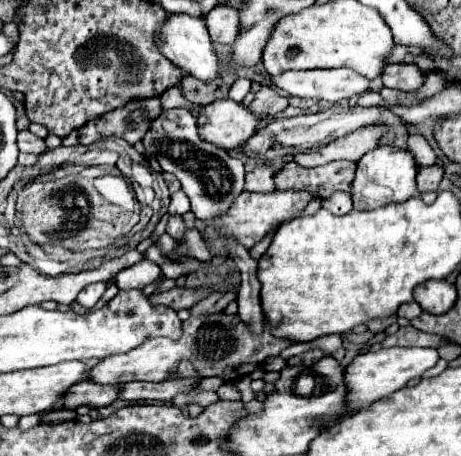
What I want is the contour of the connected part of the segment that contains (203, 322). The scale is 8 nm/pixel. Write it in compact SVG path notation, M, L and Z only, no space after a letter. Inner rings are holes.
M224 311L210 315L190 315L186 321L182 321L180 339L172 341L166 337L156 337L144 341L128 353L106 357L90 369L90 379L102 385L122 385L130 381L162 381L178 367L180 361L190 361L200 373L200 377L238 381L240 377L250 375L256 367L264 365L268 359L278 357L290 345L290 339L278 339L270 333L270 325L266 319L262 333L256 335L250 325L238 319L238 315L228 315Z

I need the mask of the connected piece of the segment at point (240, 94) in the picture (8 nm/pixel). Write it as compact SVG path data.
M240 78L231 86L228 97L234 101L242 101L251 90L252 82L245 78Z

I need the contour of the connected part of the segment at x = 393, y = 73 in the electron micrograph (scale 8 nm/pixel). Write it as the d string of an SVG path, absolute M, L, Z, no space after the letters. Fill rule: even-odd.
M390 63L382 71L384 87L390 89L418 89L424 83L424 71L416 63Z

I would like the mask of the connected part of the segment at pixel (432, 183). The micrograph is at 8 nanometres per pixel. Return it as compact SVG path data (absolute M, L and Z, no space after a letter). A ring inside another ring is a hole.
M430 165L430 167L420 167L418 169L418 191L436 191L440 181L442 181L442 175L444 175L444 169L442 165Z

